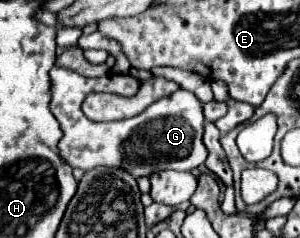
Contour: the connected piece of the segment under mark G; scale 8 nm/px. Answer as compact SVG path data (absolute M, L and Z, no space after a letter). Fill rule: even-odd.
M55 66L51 70L53 100L51 112L61 124L63 138L59 140L59 154L71 168L81 168L83 172L109 166L123 168L131 172L133 178L151 176L161 170L191 170L199 168L207 158L207 148L203 144L203 104L189 90L175 90L173 94L153 102L147 110L133 118L119 122L91 122L83 112L81 104L91 92L115 92L119 96L137 94L139 80L129 74L105 74L101 78L87 78L69 68Z

